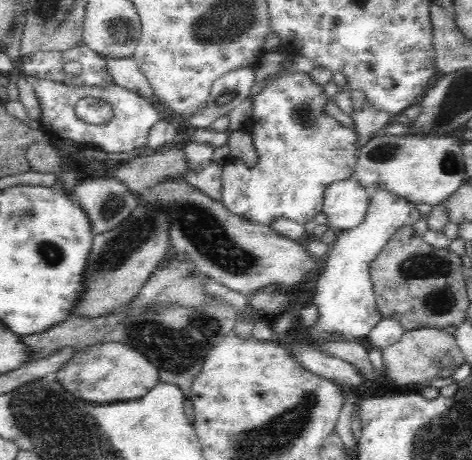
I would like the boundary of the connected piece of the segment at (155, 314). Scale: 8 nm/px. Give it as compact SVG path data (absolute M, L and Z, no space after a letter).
M210 297L200 306L180 306L179 304L158 304L144 306L140 312L129 314L133 304L122 306L118 311L106 316L72 316L42 334L24 335L22 341L31 350L33 358L51 357L63 348L81 351L104 342L128 344L144 355L158 369L160 383L174 384L184 395L190 394L192 380L200 372L204 357L218 340L224 338L234 328L237 311L225 300Z

